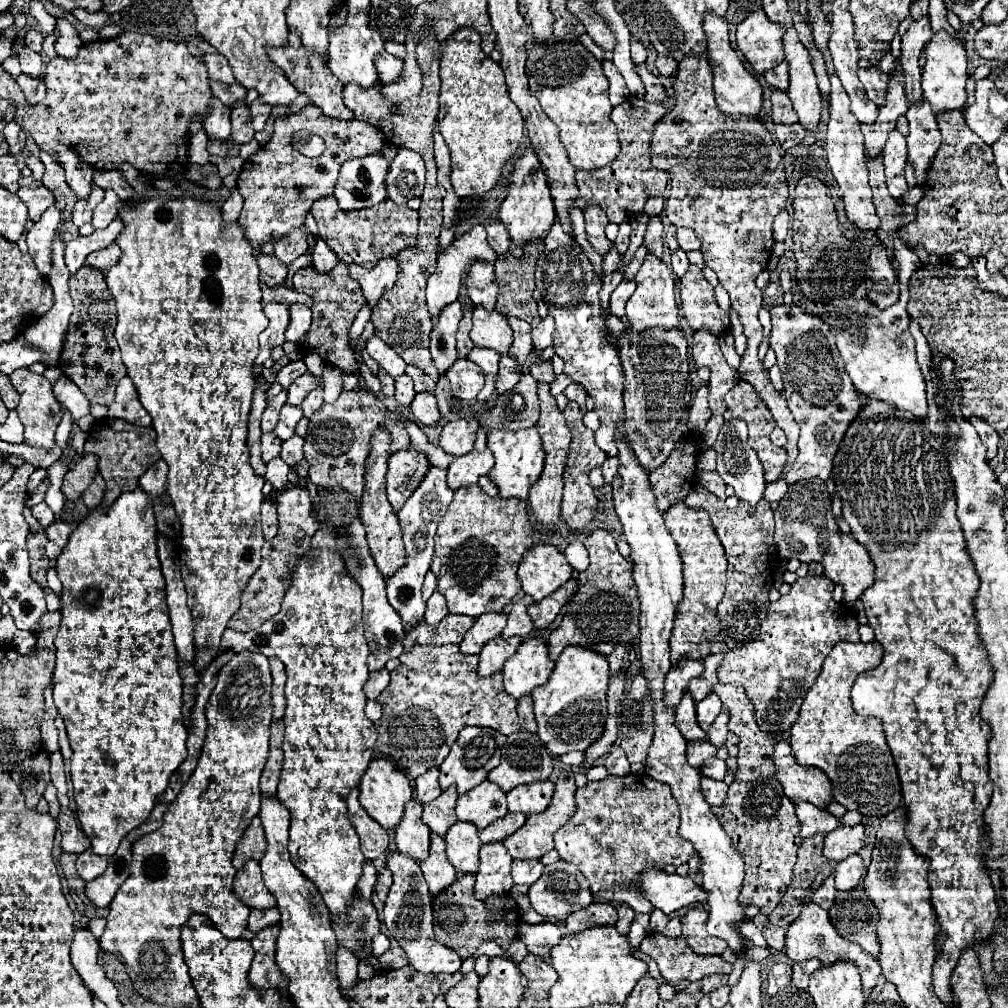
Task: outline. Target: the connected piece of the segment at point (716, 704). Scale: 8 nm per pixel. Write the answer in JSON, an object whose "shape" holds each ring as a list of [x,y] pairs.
{"shape":[[[709,694],[705,700],[697,702],[697,722],[699,722],[699,726],[707,732],[719,712],[721,712],[721,698],[717,694]]]}

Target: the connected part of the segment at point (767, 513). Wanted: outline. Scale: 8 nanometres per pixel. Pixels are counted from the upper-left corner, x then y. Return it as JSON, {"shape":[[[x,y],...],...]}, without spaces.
{"shape":[[[693,486],[685,498],[685,504],[691,506],[691,508],[697,508],[697,510],[707,510],[709,512],[709,518],[713,522],[713,528],[727,552],[727,562],[729,562],[729,568],[727,568],[727,590],[725,590],[725,596],[723,600],[719,602],[719,618],[721,618],[721,626],[723,626],[723,634],[725,634],[725,642],[731,644],[731,648],[735,644],[743,644],[743,642],[751,642],[759,636],[759,628],[763,624],[763,620],[767,618],[767,612],[769,612],[769,590],[773,586],[773,570],[777,566],[777,548],[775,548],[775,542],[773,542],[773,510],[769,508],[769,502],[763,500],[763,504],[757,504],[755,508],[741,502],[735,510],[729,510],[725,506],[725,502],[717,496],[713,496],[711,492],[707,492],[705,488],[701,486]]]}

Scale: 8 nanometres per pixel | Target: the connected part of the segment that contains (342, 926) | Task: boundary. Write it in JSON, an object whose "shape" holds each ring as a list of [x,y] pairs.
{"shape":[[[355,898],[349,906],[349,912],[339,918],[333,916],[331,922],[339,946],[345,946],[357,958],[371,956],[371,940],[381,932],[377,910],[371,902]]]}

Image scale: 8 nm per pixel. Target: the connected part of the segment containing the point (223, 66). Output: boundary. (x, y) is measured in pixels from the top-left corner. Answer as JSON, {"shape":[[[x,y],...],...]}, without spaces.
{"shape":[[[205,54],[203,62],[205,62],[207,70],[209,70],[209,78],[211,80],[225,82],[225,84],[233,84],[235,82],[235,76],[233,76],[225,56],[221,56],[221,54]]]}

